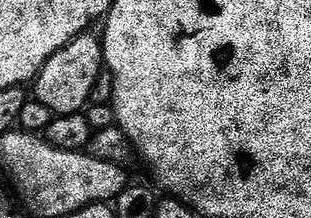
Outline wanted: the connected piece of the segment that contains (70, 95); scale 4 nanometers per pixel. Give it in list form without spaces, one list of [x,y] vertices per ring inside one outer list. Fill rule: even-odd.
[[[85,33],[74,37],[46,65],[36,74],[34,80],[34,98],[46,109],[52,111],[53,116],[79,115],[92,103],[92,90],[94,81],[98,81],[100,72],[105,70],[104,66],[104,44],[99,34]]]

